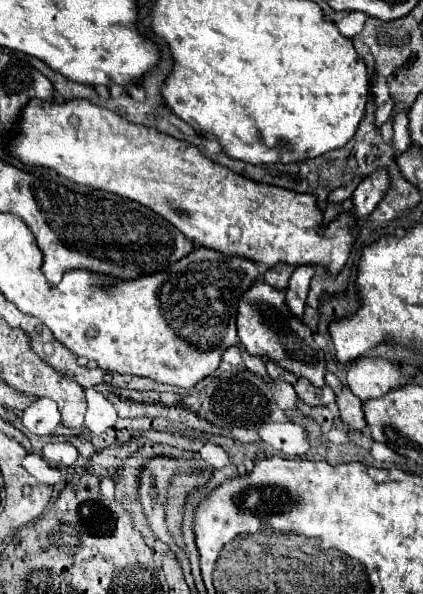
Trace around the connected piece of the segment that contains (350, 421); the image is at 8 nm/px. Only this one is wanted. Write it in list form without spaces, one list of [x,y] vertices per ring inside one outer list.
[[[333,372],[325,374],[325,382],[327,382],[327,386],[333,388],[333,392],[337,396],[341,422],[351,432],[363,432],[367,428],[367,422],[365,422],[365,416],[363,416],[363,410],[361,410],[361,400],[357,396],[353,396],[349,392],[349,388],[345,384],[341,384]]]

